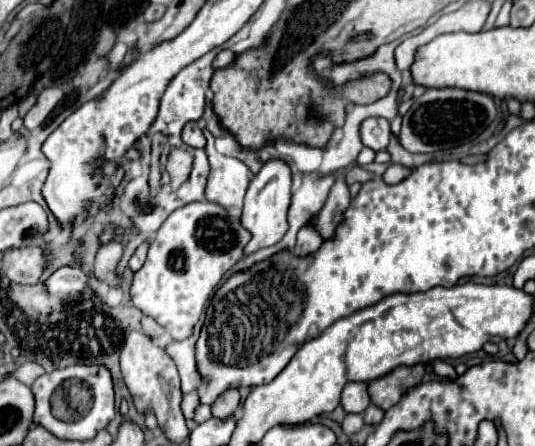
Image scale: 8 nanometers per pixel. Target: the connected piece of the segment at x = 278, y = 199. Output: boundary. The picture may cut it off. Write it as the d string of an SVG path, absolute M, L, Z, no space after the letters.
M268 159L262 165L262 169L252 177L246 197L244 197L244 213L242 213L242 225L252 233L252 239L244 249L246 255L262 247L270 247L284 237L288 229L286 215L288 215L290 197L292 197L290 187L292 187L292 173L290 173L288 163L282 159Z

